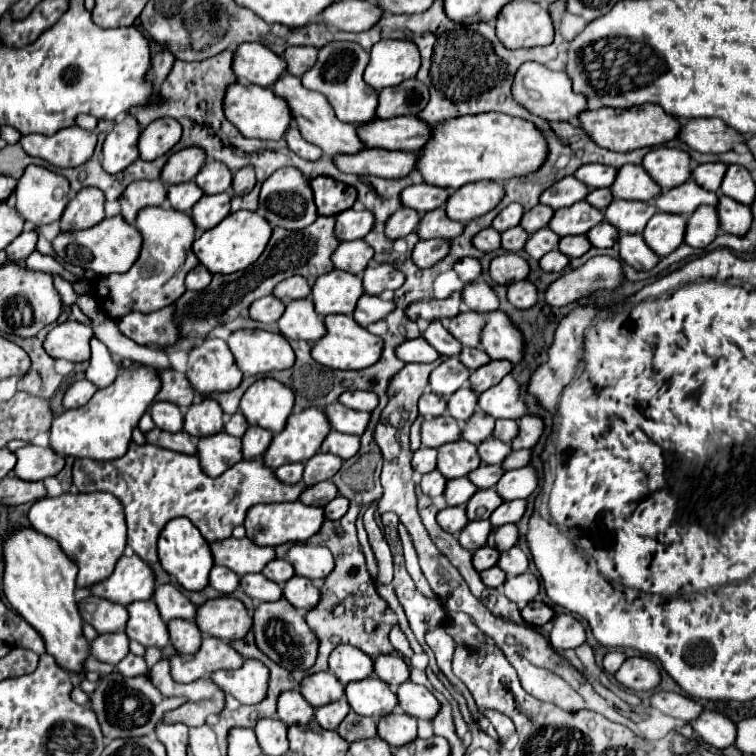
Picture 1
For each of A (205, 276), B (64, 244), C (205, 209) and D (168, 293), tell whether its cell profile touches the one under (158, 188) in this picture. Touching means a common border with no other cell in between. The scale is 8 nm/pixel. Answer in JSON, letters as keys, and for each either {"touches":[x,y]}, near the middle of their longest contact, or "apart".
{"A":"apart","B":{"touches":[126,221]},"C":"apart","D":{"touches":[142,209]}}

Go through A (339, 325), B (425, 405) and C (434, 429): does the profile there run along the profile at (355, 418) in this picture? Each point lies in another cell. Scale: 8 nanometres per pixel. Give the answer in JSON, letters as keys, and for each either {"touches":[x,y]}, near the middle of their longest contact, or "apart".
{"A":"apart","B":"apart","C":"apart"}

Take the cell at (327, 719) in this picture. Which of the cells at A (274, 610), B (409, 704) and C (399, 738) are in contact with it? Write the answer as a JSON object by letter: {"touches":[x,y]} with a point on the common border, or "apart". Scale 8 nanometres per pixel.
{"A":"apart","B":"apart","C":"apart"}

